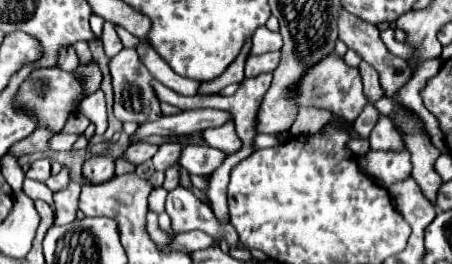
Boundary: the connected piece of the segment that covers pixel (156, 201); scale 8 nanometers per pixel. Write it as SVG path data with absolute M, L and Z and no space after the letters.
M155 187L149 195L149 209L155 211L155 213L161 213L163 203L165 203L165 195L167 195L167 191L163 187Z

